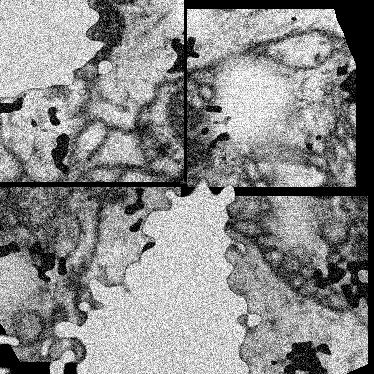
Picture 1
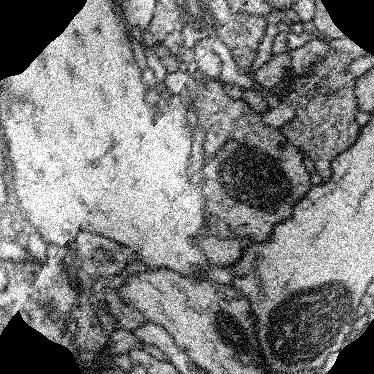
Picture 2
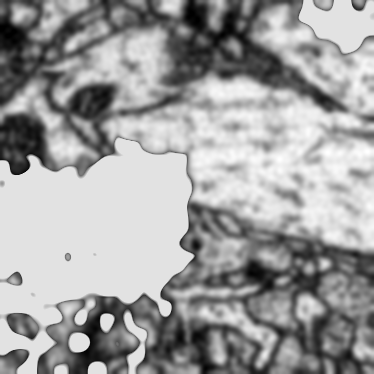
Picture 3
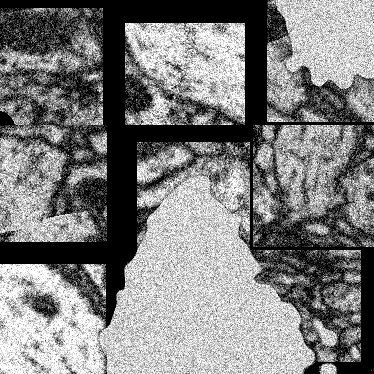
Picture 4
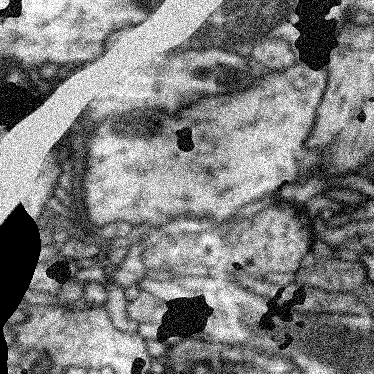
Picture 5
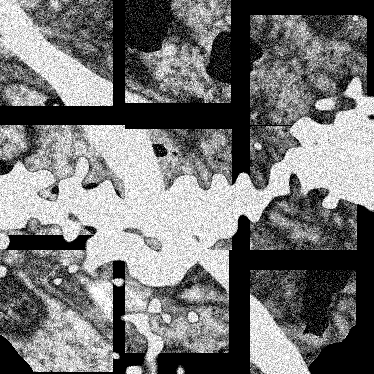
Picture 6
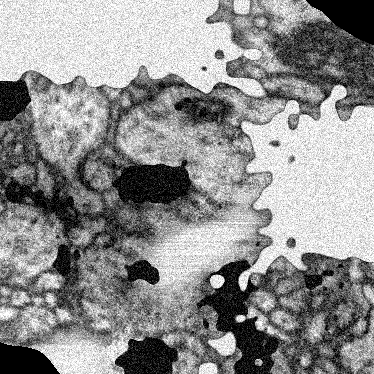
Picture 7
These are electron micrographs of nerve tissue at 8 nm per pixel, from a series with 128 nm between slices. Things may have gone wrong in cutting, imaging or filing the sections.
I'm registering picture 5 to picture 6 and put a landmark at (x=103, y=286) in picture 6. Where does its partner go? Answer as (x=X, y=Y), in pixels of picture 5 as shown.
(x=163, y=93)

